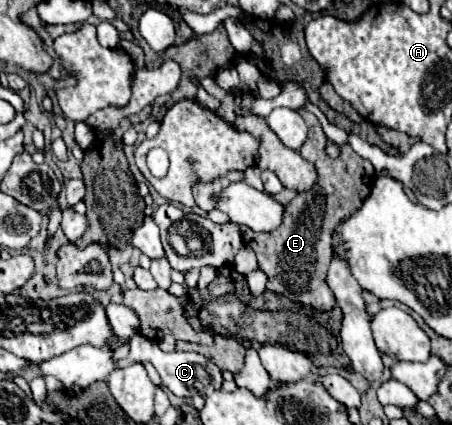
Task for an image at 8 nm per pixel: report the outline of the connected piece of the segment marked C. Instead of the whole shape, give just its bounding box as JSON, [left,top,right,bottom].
[118,334,224,398]

